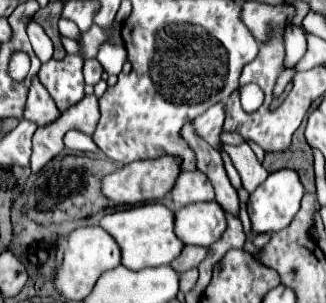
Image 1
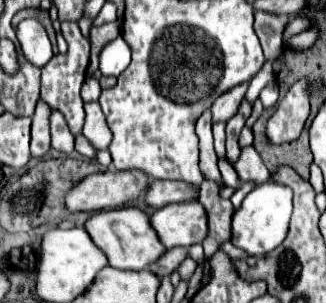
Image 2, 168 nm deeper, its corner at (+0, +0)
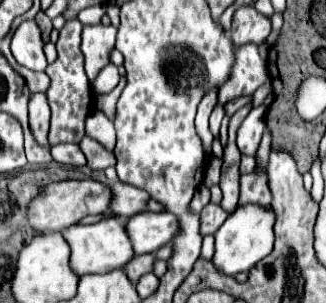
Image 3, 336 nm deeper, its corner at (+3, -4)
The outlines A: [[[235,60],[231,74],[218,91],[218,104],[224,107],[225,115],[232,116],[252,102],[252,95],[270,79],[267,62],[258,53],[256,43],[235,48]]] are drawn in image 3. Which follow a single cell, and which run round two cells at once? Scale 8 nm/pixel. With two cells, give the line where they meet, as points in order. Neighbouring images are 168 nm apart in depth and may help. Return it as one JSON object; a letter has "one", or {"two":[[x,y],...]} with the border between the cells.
{"A":{"two":[[250,96],[241,94],[229,100],[223,106]]}}

